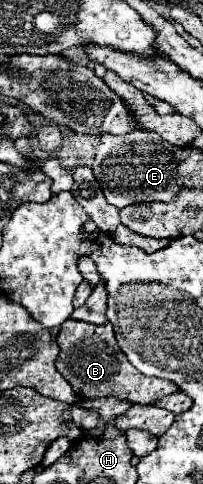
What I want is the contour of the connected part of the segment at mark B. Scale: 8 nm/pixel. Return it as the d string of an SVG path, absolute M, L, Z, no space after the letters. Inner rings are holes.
M68 318L62 324L60 334L56 336L60 346L60 360L56 360L56 368L62 372L62 376L72 384L76 396L94 400L94 398L120 398L128 402L138 404L154 404L160 398L178 392L178 386L170 380L162 378L148 378L142 376L128 360L126 354L118 348L114 330L110 324L96 326L88 322L80 322L74 318Z

